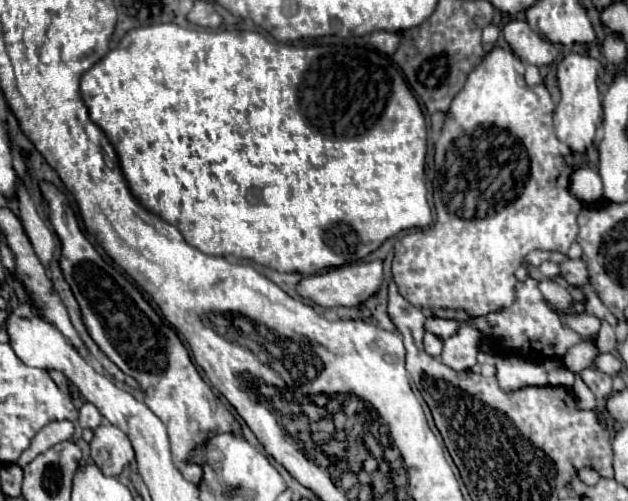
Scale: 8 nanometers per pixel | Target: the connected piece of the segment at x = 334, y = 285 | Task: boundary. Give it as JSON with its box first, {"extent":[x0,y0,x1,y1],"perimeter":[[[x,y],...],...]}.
{"extent":[296,261,382,307],"perimeter":[[[360,261],[356,265],[342,265],[342,267],[332,267],[324,273],[316,273],[316,275],[306,275],[298,281],[296,291],[300,297],[310,299],[312,303],[320,305],[320,307],[338,307],[338,305],[346,305],[346,307],[356,307],[362,301],[366,301],[370,295],[374,295],[378,291],[382,283],[382,261]]]}

